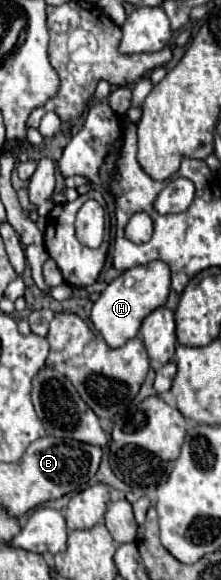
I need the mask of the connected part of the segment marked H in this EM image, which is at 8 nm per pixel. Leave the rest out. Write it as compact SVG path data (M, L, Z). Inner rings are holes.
M161 260L149 262L143 266L129 268L121 272L107 288L101 292L99 300L93 304L91 310L91 322L101 332L105 342L111 348L123 346L127 340L135 338L139 332L139 326L147 314L151 314L155 308L163 306L171 290L169 282L169 266Z

